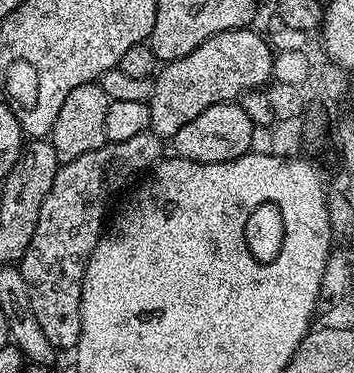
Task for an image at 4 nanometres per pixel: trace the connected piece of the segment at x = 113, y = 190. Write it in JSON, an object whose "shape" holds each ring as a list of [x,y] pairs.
{"shape":[[[152,130],[137,133],[137,137],[129,137],[129,141],[107,143],[101,149],[93,149],[93,153],[62,164],[57,177],[53,177],[49,193],[45,193],[41,217],[37,217],[37,229],[33,229],[33,241],[29,241],[17,266],[25,277],[25,285],[29,285],[33,313],[37,313],[45,337],[49,337],[60,352],[70,352],[79,345],[85,269],[105,230],[107,206],[130,179],[138,180],[164,158],[163,143]]]}

